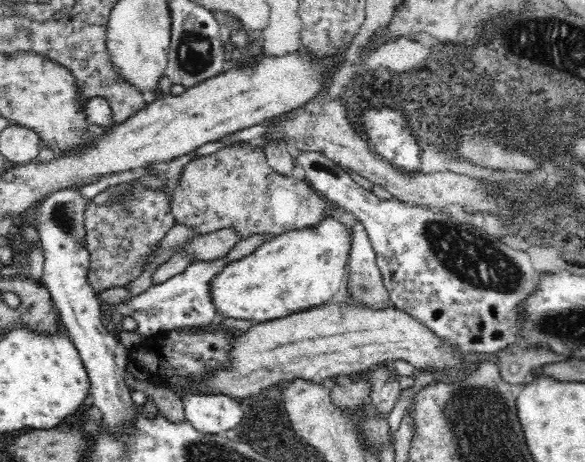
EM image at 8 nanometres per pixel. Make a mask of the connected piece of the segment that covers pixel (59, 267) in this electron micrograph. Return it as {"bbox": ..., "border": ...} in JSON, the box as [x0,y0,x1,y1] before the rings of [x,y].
{"bbox":[35,189,137,435],"border":[[[74,189],[58,190],[49,195],[40,205],[35,229],[44,255],[44,274],[40,279],[51,294],[58,310],[62,328],[78,350],[82,363],[90,378],[90,404],[103,414],[105,429],[118,435],[124,423],[134,423],[137,407],[130,390],[124,384],[127,351],[120,339],[112,337],[105,329],[100,317],[101,302],[88,280],[90,252],[84,248],[84,207],[89,200]]]}

